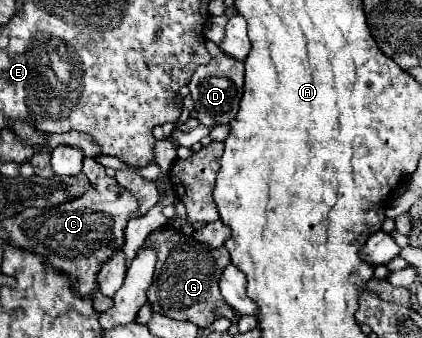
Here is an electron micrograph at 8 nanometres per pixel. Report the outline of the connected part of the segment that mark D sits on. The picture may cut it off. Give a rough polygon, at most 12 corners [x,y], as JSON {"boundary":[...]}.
{"boundary":[[206,41],[190,97],[202,125],[228,125],[242,99],[244,63]]}

